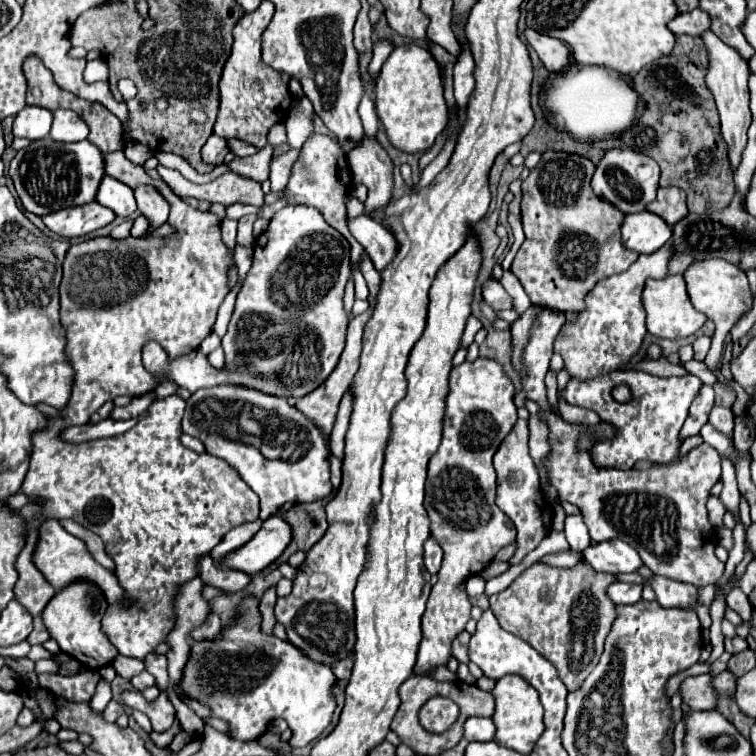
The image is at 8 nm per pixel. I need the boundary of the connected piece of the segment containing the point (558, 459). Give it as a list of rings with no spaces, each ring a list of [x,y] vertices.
[[[545,308],[537,316],[537,322],[531,328],[531,340],[529,340],[527,348],[525,348],[525,358],[523,358],[529,378],[521,380],[523,382],[523,390],[527,392],[527,398],[539,402],[539,406],[543,408],[545,414],[541,414],[541,416],[547,420],[549,430],[551,430],[549,440],[551,440],[553,450],[551,450],[551,456],[545,462],[545,466],[547,466],[547,472],[549,472],[549,482],[557,490],[559,500],[561,502],[567,500],[567,502],[577,504],[581,508],[581,514],[585,518],[589,534],[591,534],[591,538],[595,542],[611,540],[611,538],[623,538],[625,542],[631,542],[631,546],[637,546],[635,550],[639,552],[639,556],[645,562],[645,566],[653,574],[659,574],[659,576],[665,576],[665,578],[671,578],[671,580],[677,580],[677,582],[687,582],[687,584],[693,584],[693,586],[699,586],[699,588],[715,584],[723,576],[725,564],[721,560],[717,560],[717,556],[715,556],[717,536],[715,536],[715,530],[713,530],[713,526],[709,522],[709,514],[707,514],[705,504],[707,504],[707,498],[711,494],[711,488],[721,478],[721,456],[719,456],[719,452],[713,446],[709,446],[709,444],[701,444],[701,446],[693,448],[685,458],[675,458],[669,464],[659,464],[659,466],[649,468],[649,470],[597,468],[591,462],[589,450],[579,452],[577,446],[575,446],[577,438],[583,432],[583,428],[563,422],[561,416],[551,412],[551,408],[549,408],[549,404],[545,400],[545,392],[547,390],[545,390],[543,378],[545,378],[545,374],[549,370],[549,360],[553,356],[553,342],[555,342],[555,338],[557,338],[557,334],[559,334],[563,324],[565,324],[565,314],[557,312],[557,310],[547,310]]]

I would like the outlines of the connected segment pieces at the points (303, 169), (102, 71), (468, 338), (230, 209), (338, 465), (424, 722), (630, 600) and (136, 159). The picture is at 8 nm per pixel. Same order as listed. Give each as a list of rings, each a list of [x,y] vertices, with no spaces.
[[[313,134],[301,148],[301,158],[293,166],[293,174],[285,188],[285,198],[289,204],[305,204],[317,208],[323,218],[348,240],[351,245],[351,262],[354,265],[363,253],[363,247],[351,235],[347,227],[347,208],[345,200],[351,190],[351,172],[343,148],[323,134]]]
[[[97,58],[87,61],[83,77],[87,83],[107,81],[109,78],[109,68],[105,60],[103,58]]]
[[[471,316],[471,318],[469,318],[469,322],[467,322],[467,326],[465,326],[461,346],[469,346],[469,344],[473,342],[475,334],[481,330],[481,326],[483,326],[483,324],[481,324],[481,320],[479,320],[479,318],[475,318],[475,316]]]
[[[235,203],[231,206],[226,207],[226,214],[225,218],[233,219],[233,220],[239,220],[239,218],[253,214],[258,213],[259,207],[249,205],[249,204],[243,204],[243,203]]]
[[[331,456],[329,461],[331,470],[330,480],[334,490],[337,490],[342,481],[342,460],[335,458],[335,456]]]
[[[443,696],[429,698],[419,710],[419,722],[425,730],[441,734],[451,728],[451,724],[459,716],[459,706],[453,700],[445,700]]]
[[[615,582],[607,588],[607,594],[615,604],[635,604],[641,600],[641,590],[643,590],[643,586],[639,586],[639,584]]]
[[[131,142],[125,146],[125,156],[133,162],[133,164],[145,164],[145,160],[151,158],[151,148],[139,144],[139,142]]]

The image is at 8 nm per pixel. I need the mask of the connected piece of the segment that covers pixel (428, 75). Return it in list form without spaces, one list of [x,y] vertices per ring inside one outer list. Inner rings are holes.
[[[417,44],[397,46],[377,76],[377,116],[381,118],[391,144],[403,152],[429,150],[449,122],[443,100],[441,70],[433,54]]]

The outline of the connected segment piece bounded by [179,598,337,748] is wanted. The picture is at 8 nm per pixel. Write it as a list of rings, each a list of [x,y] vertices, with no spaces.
[[[245,598],[241,604],[241,614],[235,622],[225,630],[225,636],[213,642],[197,642],[191,646],[191,662],[187,664],[183,684],[179,686],[189,698],[195,698],[207,704],[215,718],[227,720],[231,724],[231,736],[237,740],[255,740],[259,738],[267,726],[283,718],[289,722],[292,737],[288,741],[293,748],[303,748],[319,738],[319,734],[331,722],[333,710],[337,706],[331,690],[337,684],[337,678],[329,666],[319,666],[309,658],[303,658],[295,646],[283,642],[275,636],[267,636],[261,632],[261,614],[255,598]]]

